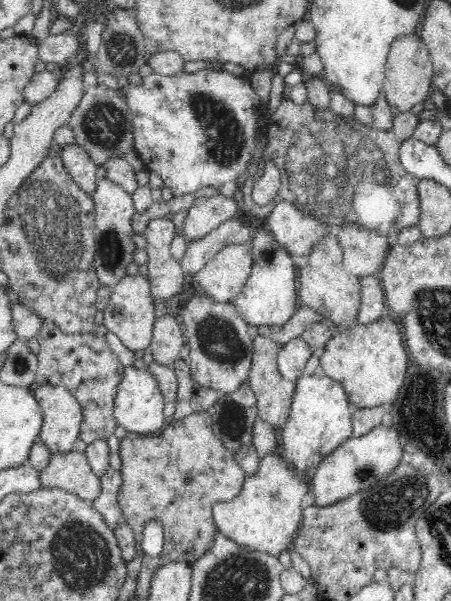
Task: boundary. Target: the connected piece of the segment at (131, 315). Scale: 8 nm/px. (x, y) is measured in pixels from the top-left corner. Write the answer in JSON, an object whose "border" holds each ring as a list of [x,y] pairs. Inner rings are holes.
{"border":[[[141,274],[127,275],[112,287],[110,300],[103,311],[103,324],[129,350],[134,353],[138,350],[145,351],[150,348],[152,327],[156,320],[153,303],[154,299],[150,294],[150,284],[147,279]]]}

